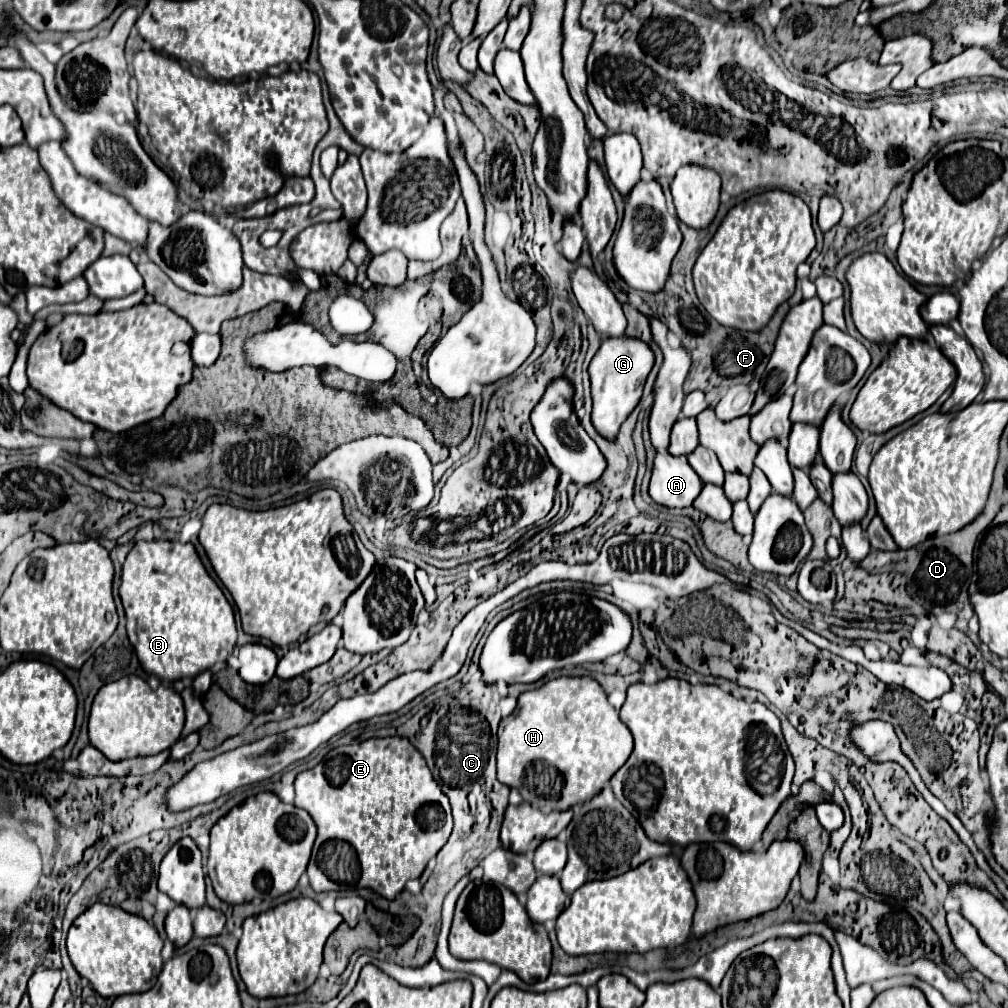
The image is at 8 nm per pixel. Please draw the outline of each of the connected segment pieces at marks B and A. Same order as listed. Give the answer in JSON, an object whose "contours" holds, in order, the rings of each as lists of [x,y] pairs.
{"contours":[[[[136,542],[124,562],[120,598],[140,666],[162,680],[196,678],[216,662],[226,662],[236,646],[234,610],[208,576],[192,544]]],[[[668,452],[656,454],[650,478],[650,496],[656,504],[686,508],[692,506],[700,490],[702,480],[690,468],[686,456],[670,456]]]]}

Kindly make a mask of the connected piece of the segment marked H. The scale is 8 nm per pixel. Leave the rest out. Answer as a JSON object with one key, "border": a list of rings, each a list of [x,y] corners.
{"border":[[[562,676],[544,686],[524,692],[516,710],[500,722],[498,728],[498,780],[508,788],[516,788],[524,802],[536,810],[554,812],[570,810],[576,804],[594,798],[614,772],[628,760],[632,752],[632,734],[608,704],[600,684],[588,676]]]}

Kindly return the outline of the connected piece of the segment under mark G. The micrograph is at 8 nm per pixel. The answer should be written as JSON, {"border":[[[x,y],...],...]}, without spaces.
{"border":[[[604,338],[600,350],[590,362],[590,392],[592,392],[592,426],[614,440],[622,422],[636,408],[642,396],[644,382],[654,366],[654,354],[642,340],[634,338]]]}

